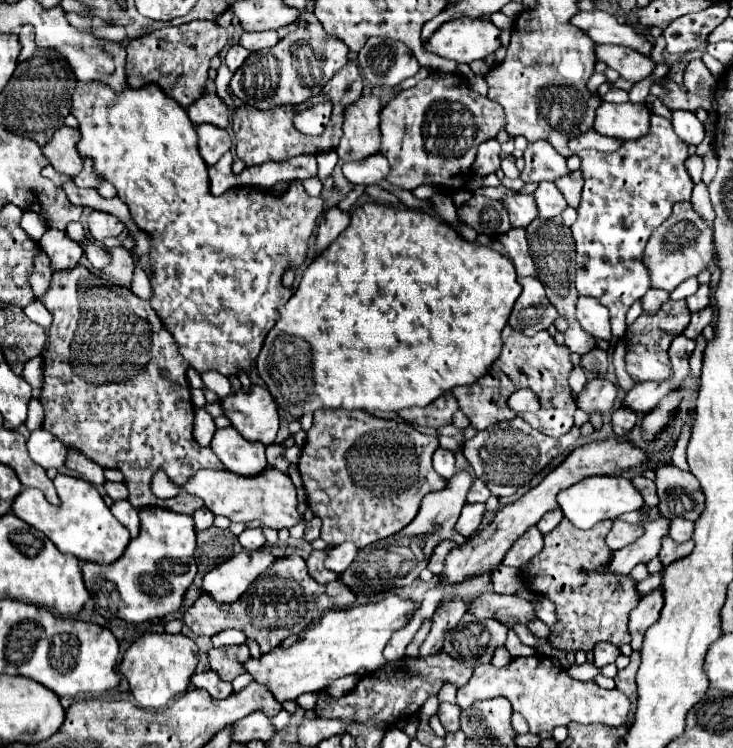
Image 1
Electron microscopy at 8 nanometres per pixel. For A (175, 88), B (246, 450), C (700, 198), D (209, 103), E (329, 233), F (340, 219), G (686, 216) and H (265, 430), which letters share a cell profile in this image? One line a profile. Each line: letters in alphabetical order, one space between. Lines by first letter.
A
B
C
D
E F
G
H

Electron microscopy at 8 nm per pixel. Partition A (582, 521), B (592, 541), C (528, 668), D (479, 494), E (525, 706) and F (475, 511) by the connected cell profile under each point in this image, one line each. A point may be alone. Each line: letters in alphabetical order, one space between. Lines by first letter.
A
B
C E
D
F

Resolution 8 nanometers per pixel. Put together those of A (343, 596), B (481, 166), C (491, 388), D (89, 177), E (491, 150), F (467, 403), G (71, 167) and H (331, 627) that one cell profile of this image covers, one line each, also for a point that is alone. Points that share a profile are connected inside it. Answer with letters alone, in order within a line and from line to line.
A
B E
C F
D
G
H

